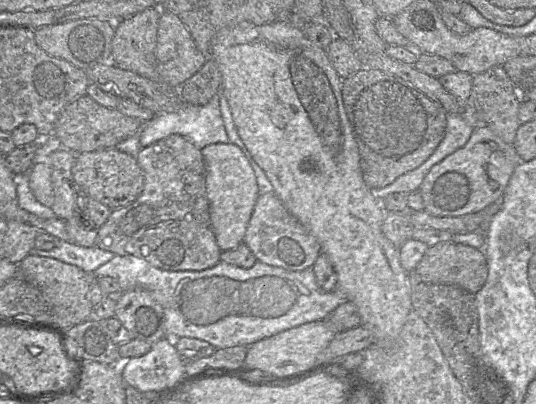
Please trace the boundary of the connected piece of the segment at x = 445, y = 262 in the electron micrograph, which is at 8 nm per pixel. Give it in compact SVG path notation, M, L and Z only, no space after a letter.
M449 241L428 247L415 272L425 283L457 285L475 295L486 282L488 266L486 257L478 249Z

